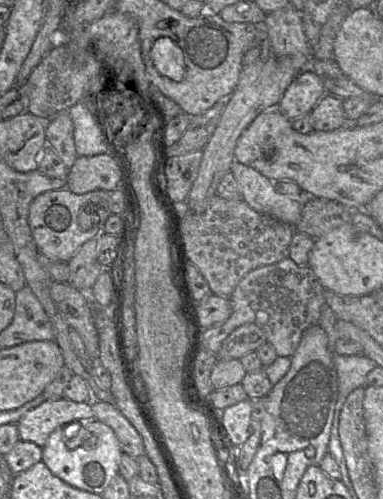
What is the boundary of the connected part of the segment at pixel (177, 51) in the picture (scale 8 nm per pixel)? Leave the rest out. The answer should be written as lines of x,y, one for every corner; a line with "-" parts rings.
158,38
151,54
161,75
176,81
181,81
185,77
183,52
172,39

